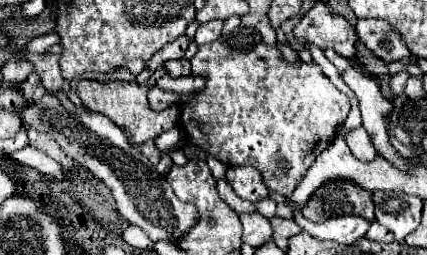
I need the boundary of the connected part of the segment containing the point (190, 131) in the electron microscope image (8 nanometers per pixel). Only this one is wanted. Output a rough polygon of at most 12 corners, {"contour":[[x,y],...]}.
{"contour":[[216,39],[148,91],[188,141],[290,195],[346,121],[320,65]]}

